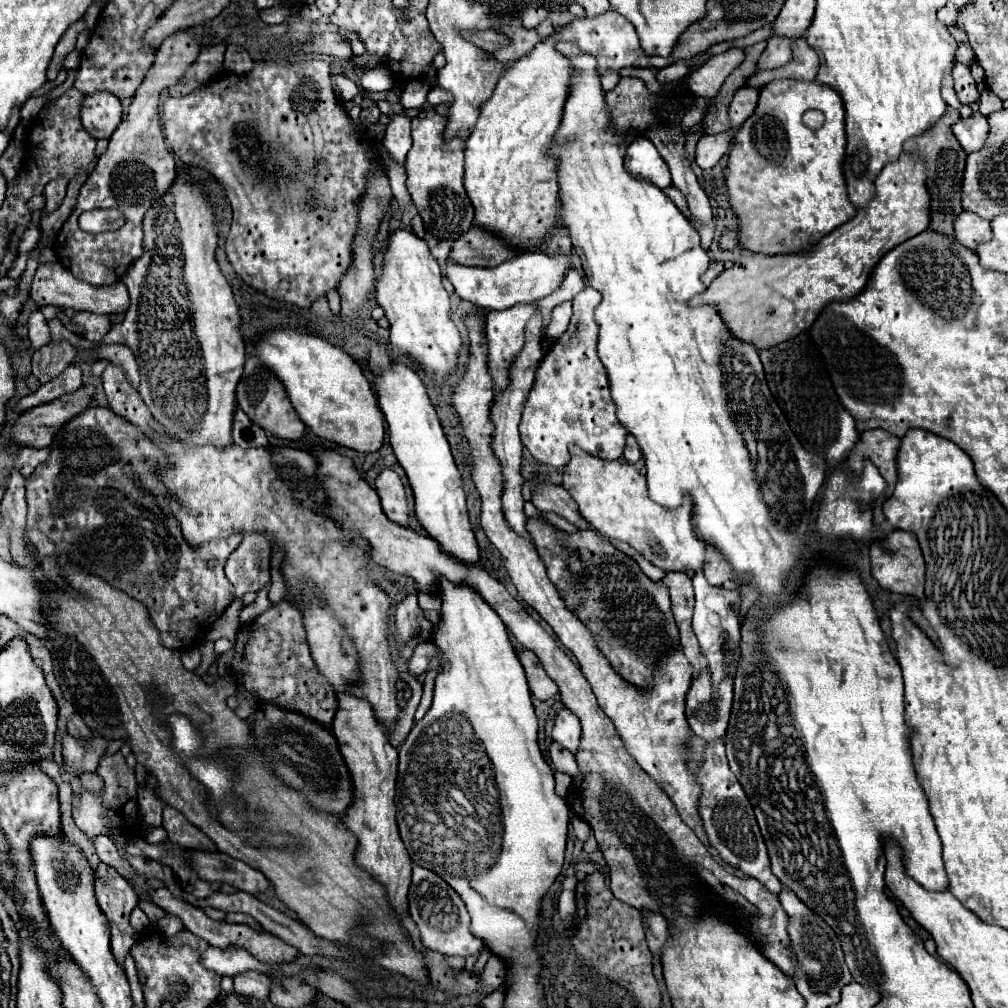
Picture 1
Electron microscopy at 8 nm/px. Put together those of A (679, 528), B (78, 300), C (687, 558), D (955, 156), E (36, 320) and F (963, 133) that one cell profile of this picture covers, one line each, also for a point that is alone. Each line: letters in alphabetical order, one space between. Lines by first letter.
A C
B
D
E
F

